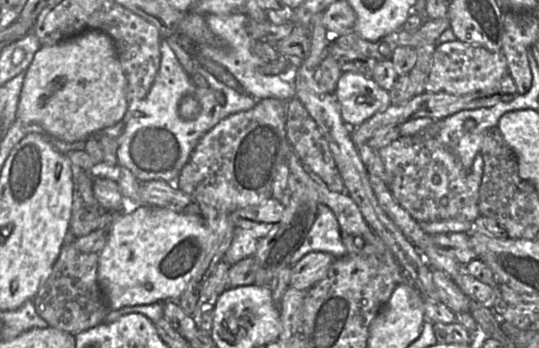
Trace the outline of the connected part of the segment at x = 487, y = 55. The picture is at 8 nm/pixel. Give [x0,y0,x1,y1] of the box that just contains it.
[425,40,508,96]

